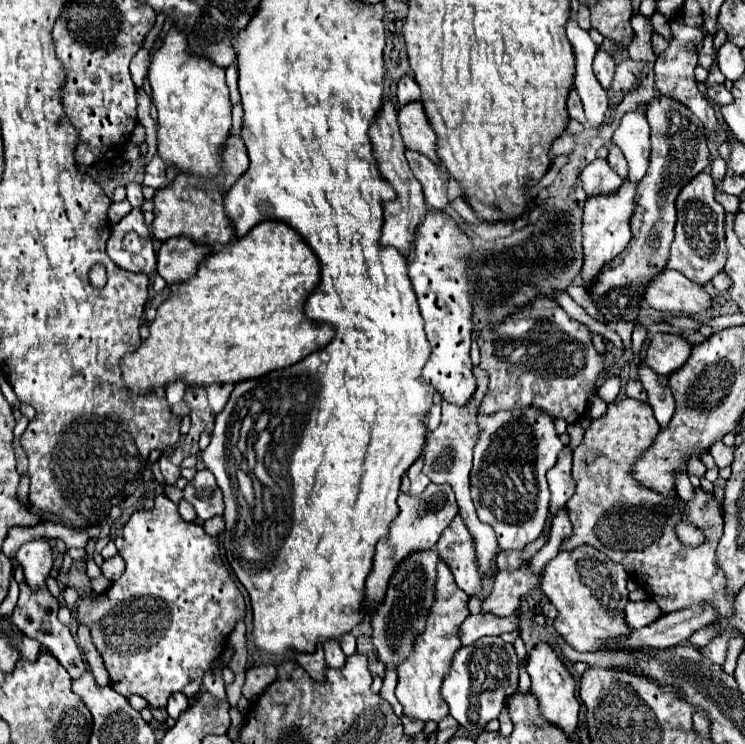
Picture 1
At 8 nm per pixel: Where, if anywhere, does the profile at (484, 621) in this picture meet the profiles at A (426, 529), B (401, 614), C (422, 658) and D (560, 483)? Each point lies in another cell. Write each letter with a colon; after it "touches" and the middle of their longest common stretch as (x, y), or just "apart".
A: apart
B: apart
C: touches (458, 628)
D: apart

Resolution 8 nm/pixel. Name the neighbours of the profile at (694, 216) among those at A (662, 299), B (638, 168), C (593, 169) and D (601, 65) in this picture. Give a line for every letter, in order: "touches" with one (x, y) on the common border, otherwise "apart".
A: touches (684, 275)
B: apart
C: apart
D: apart

